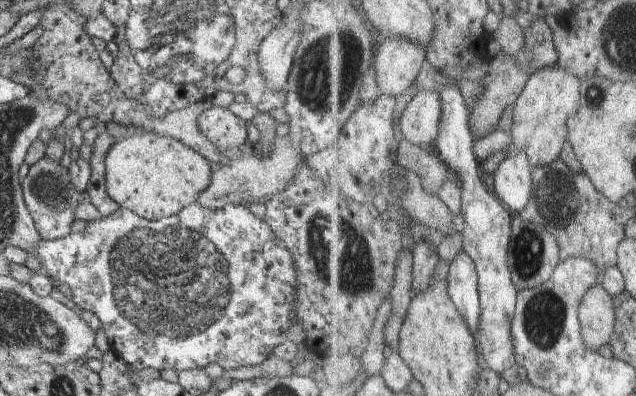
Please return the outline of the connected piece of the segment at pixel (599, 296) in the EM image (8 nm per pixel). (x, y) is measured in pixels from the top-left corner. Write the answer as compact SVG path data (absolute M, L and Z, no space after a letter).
M602 284L592 287L581 308L583 339L592 350L602 350L612 342L619 323L616 298Z

